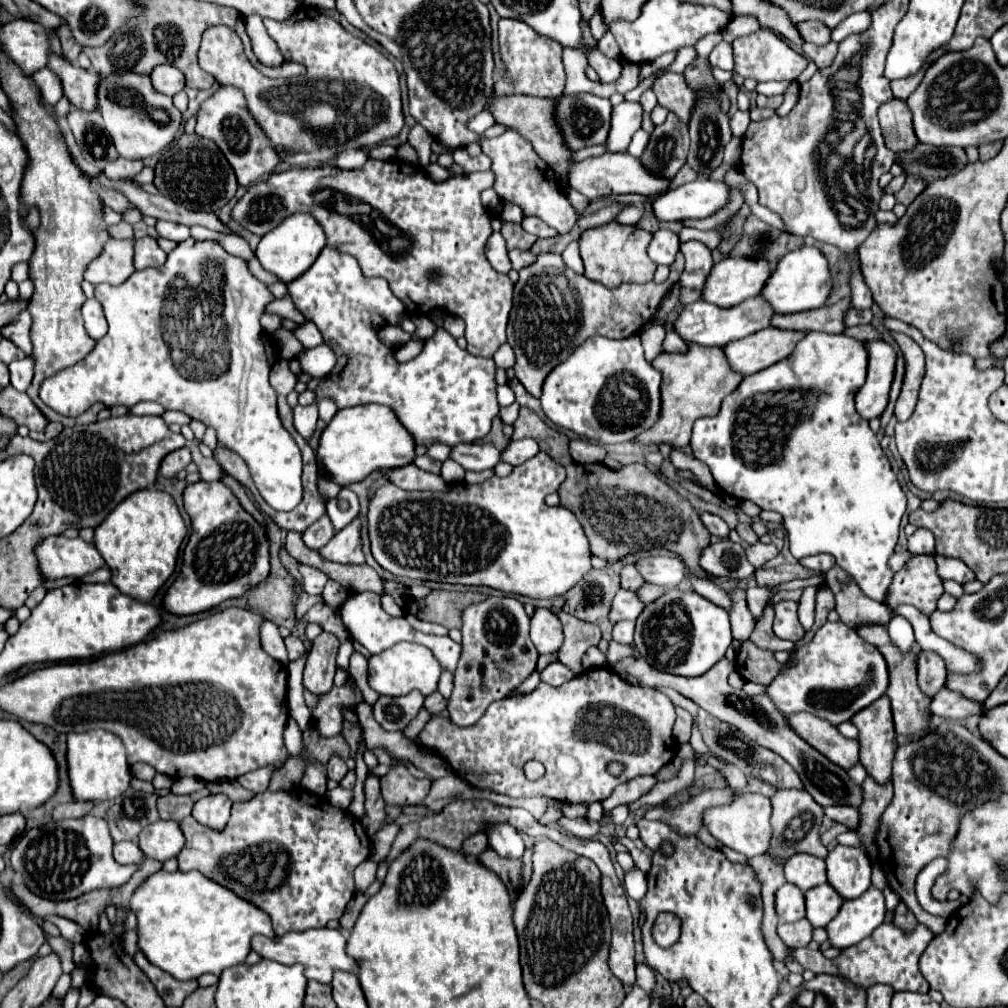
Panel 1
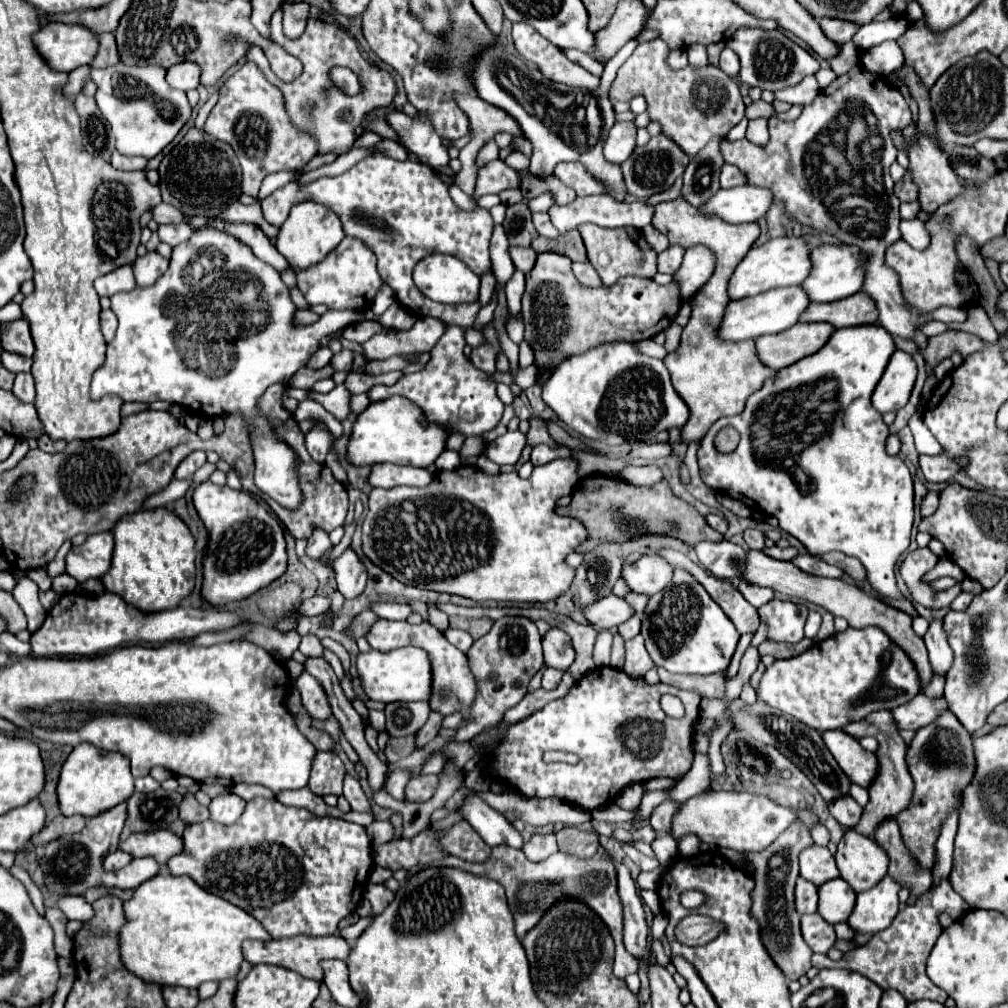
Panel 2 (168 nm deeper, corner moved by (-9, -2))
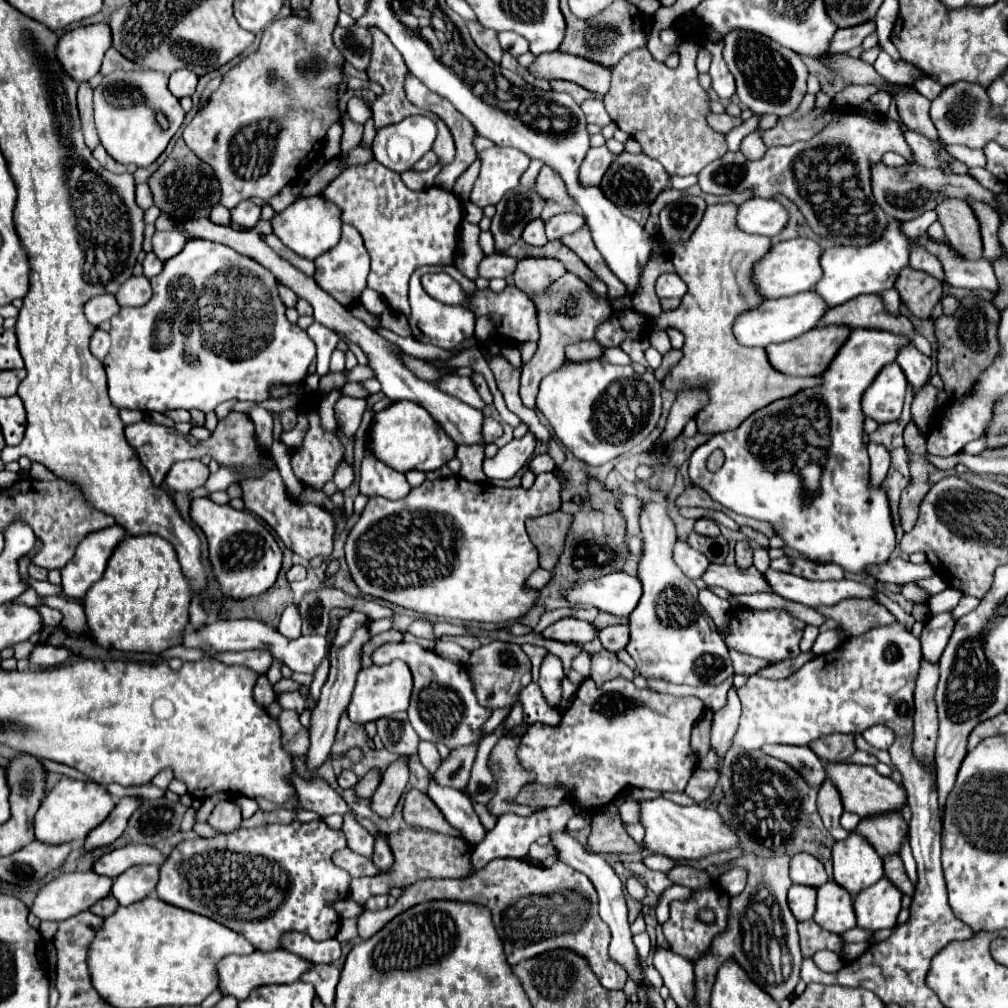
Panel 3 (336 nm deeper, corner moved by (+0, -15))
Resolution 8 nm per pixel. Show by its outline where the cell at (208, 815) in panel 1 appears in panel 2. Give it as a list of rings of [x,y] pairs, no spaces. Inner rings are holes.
[[[236,794],[216,796],[210,804],[210,818],[222,824],[234,824],[246,808],[246,802]]]

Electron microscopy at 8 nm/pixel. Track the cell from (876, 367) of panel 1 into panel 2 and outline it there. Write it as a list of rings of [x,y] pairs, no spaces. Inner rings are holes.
[[[896,350],[872,394],[872,404],[880,414],[898,412],[906,406],[916,380],[916,362],[904,352]]]

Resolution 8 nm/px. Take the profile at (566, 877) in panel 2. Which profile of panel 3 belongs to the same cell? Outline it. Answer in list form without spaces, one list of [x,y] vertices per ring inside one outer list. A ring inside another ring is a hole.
[[[493,859],[479,869],[477,875],[465,879],[419,879],[417,883],[403,887],[403,893],[393,907],[363,911],[357,921],[359,937],[373,937],[395,915],[429,899],[473,901],[489,907],[509,965],[563,947],[583,955],[605,989],[625,987],[627,973],[607,955],[611,933],[607,923],[599,917],[597,891],[593,891],[591,879],[585,879],[581,871],[573,871],[567,863],[557,861],[551,867],[533,867],[533,863],[525,859]]]

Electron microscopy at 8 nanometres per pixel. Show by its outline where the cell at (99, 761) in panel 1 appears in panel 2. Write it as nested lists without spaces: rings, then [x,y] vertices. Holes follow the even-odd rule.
[[[90,744],[76,746],[60,770],[56,794],[60,812],[64,816],[80,814],[84,818],[94,818],[100,812],[106,812],[120,802],[126,802],[130,794],[134,794],[130,762],[126,762],[122,754],[104,754],[104,750],[98,750]]]

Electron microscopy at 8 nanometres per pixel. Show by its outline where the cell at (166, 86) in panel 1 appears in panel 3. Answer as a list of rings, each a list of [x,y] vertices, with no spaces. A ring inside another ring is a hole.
[[[175,71],[171,73],[169,77],[169,91],[181,99],[181,97],[187,97],[187,95],[193,95],[195,93],[195,87],[197,87],[197,81],[199,77],[193,75],[191,71]]]

